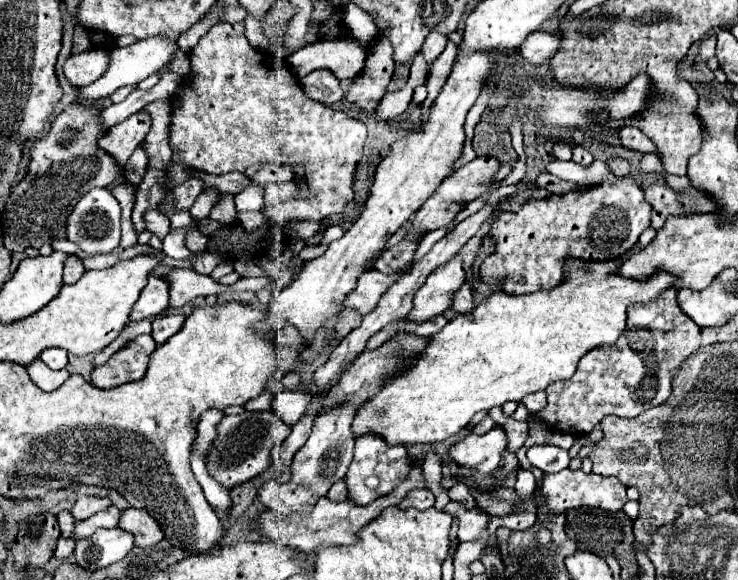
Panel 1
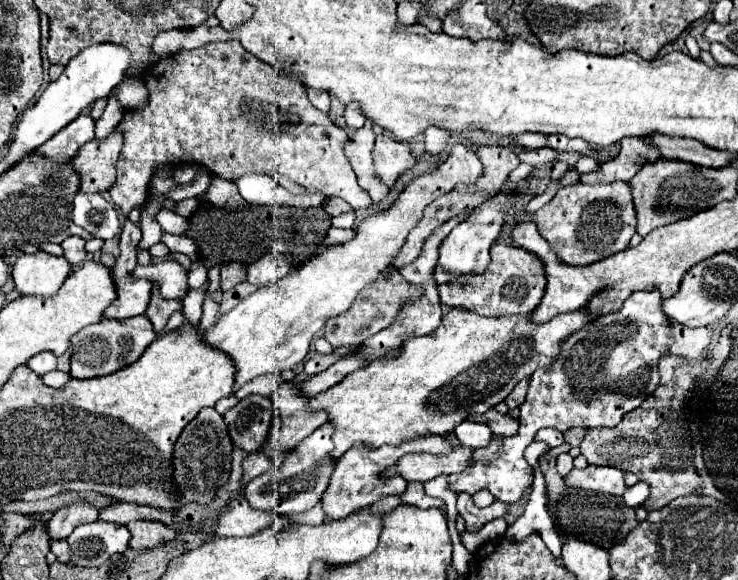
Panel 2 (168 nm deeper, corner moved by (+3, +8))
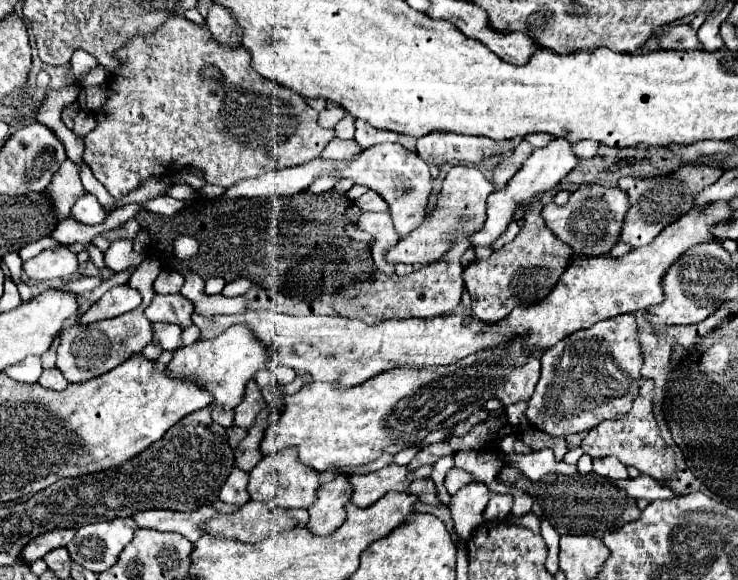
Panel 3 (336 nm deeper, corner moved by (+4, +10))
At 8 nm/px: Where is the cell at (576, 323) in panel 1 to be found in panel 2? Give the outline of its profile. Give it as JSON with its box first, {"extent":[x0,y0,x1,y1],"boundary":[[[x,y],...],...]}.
{"extent":[312,290,604,458],"boundary":[[[600,290],[586,308],[558,314],[546,324],[536,324],[532,312],[488,318],[452,308],[432,334],[406,340],[394,358],[376,360],[312,398],[312,408],[324,408],[328,420],[336,424],[332,456],[338,458],[356,444],[378,448],[382,444],[396,446],[414,436],[444,436],[470,412],[482,414],[494,408],[534,370],[550,370],[562,342],[598,318],[604,298],[604,290]]]}

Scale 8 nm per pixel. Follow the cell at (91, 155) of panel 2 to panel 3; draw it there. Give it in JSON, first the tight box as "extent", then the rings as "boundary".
{"extent":[45,160,85,218],"boundary":[[[65,160],[63,166],[55,172],[45,194],[51,202],[51,208],[55,210],[55,216],[69,218],[77,198],[85,194],[85,188],[79,178],[79,168],[71,160]]]}

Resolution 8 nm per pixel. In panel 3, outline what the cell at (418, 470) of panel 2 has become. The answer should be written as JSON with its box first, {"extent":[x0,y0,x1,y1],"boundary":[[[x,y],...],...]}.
{"extent":[349,464,433,508],"boundary":[[[389,464],[389,466],[385,466],[377,472],[371,472],[371,474],[353,474],[349,478],[349,482],[351,482],[351,502],[359,508],[367,508],[391,490],[403,492],[403,490],[409,488],[409,484],[413,480],[429,478],[431,470],[433,470],[431,466],[421,466],[419,470],[409,472],[409,470],[405,470],[405,466]]]}

